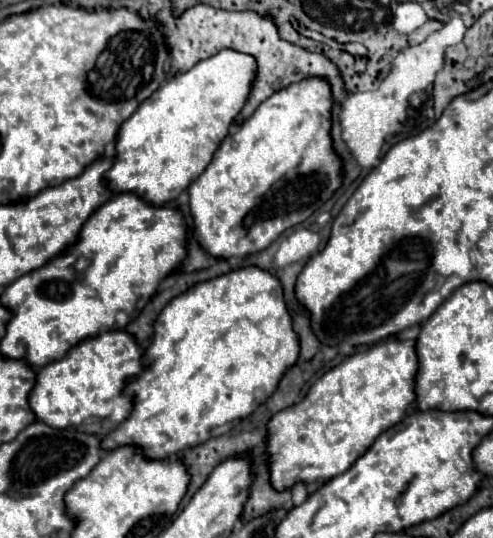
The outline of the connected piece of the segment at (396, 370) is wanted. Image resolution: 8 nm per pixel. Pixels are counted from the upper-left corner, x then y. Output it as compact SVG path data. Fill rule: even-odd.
M389 339L385 343L367 347L319 377L301 403L273 415L269 421L267 451L271 455L271 483L277 491L293 487L295 481L313 483L315 479L333 479L339 473L345 473L375 443L375 437L379 437L379 433L387 431L391 425L397 425L403 419L407 407L417 397L415 377L419 371L419 359L415 345L417 341L409 339Z

